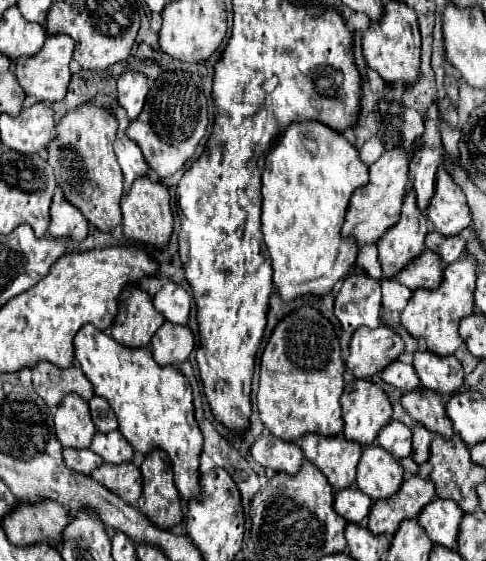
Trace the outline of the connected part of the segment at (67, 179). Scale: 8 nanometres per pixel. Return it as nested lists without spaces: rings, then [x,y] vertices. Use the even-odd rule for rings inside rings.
[[[85,102],[69,110],[55,124],[55,138],[47,144],[47,162],[55,172],[57,186],[63,190],[63,196],[77,206],[83,216],[101,232],[111,232],[121,224],[123,176],[113,152],[115,134],[115,114],[111,114],[107,108],[95,106],[95,102]]]

